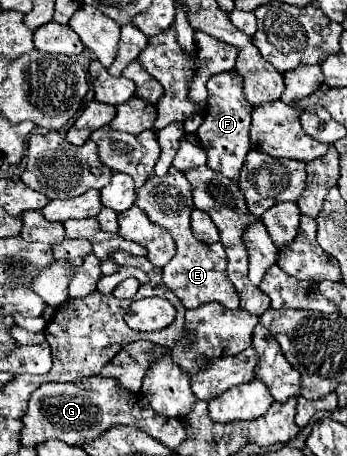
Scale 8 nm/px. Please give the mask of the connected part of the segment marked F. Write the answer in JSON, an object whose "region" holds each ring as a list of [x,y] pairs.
{"region":[[[235,69],[227,73],[219,73],[207,81],[209,89],[209,113],[205,121],[201,123],[197,137],[201,139],[201,147],[207,153],[207,165],[223,173],[225,177],[237,181],[239,179],[239,169],[245,161],[245,155],[251,149],[249,141],[249,127],[251,127],[251,103],[243,95],[243,77],[235,73]]]}

